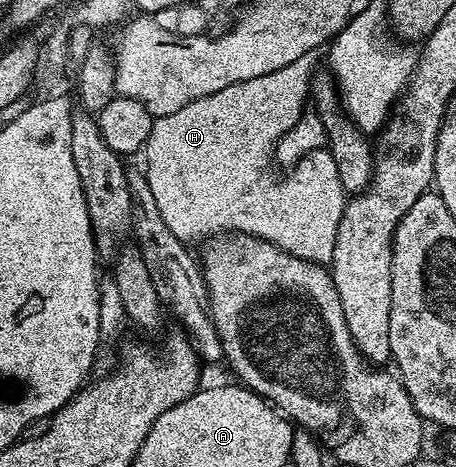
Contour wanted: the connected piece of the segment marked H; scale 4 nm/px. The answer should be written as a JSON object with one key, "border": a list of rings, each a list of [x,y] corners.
{"border":[[[309,56],[299,58],[291,62],[291,66],[283,66],[279,70],[271,70],[271,74],[262,74],[259,78],[247,78],[247,82],[235,82],[224,90],[215,90],[215,94],[207,94],[203,98],[195,98],[183,106],[183,110],[175,110],[175,114],[167,114],[154,119],[151,126],[151,134],[147,138],[143,149],[145,165],[143,171],[147,178],[147,186],[151,186],[151,194],[155,198],[155,206],[159,206],[159,214],[163,214],[163,222],[167,222],[167,230],[175,234],[175,238],[186,242],[198,240],[204,241],[210,236],[218,234],[240,234],[243,236],[257,236],[260,240],[271,242],[282,248],[287,254],[298,256],[304,260],[310,260],[316,264],[326,266],[333,263],[333,251],[335,250],[335,234],[339,234],[339,218],[343,214],[347,203],[347,193],[339,182],[339,170],[335,170],[335,158],[331,158],[328,147],[313,148],[305,152],[290,168],[280,172],[275,165],[269,164],[273,146],[279,138],[291,131],[296,126],[301,110],[311,96],[311,71],[309,72]]]}

